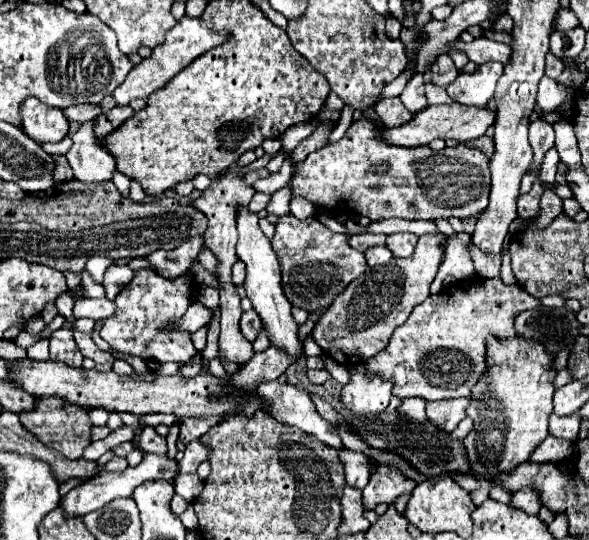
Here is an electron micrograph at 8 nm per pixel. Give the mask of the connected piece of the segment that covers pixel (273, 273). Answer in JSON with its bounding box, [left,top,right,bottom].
[236,206,304,358]

